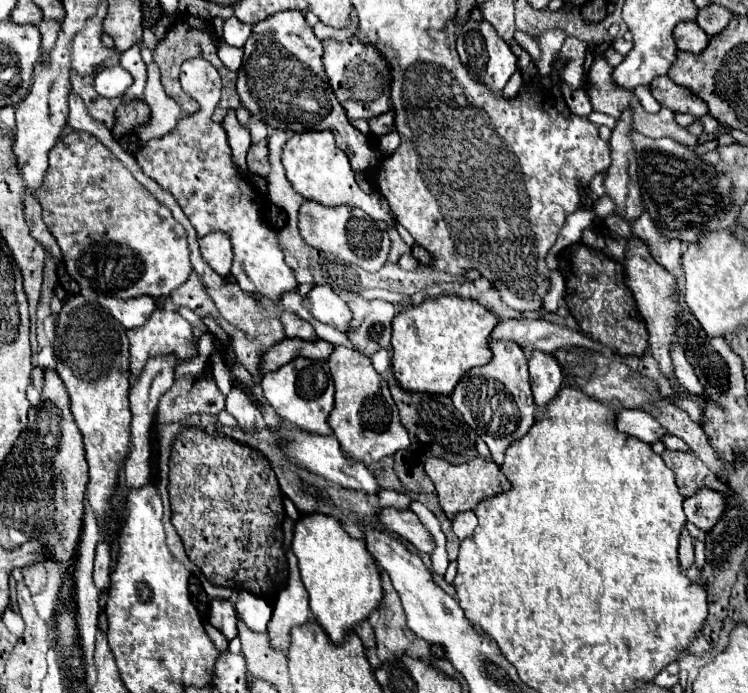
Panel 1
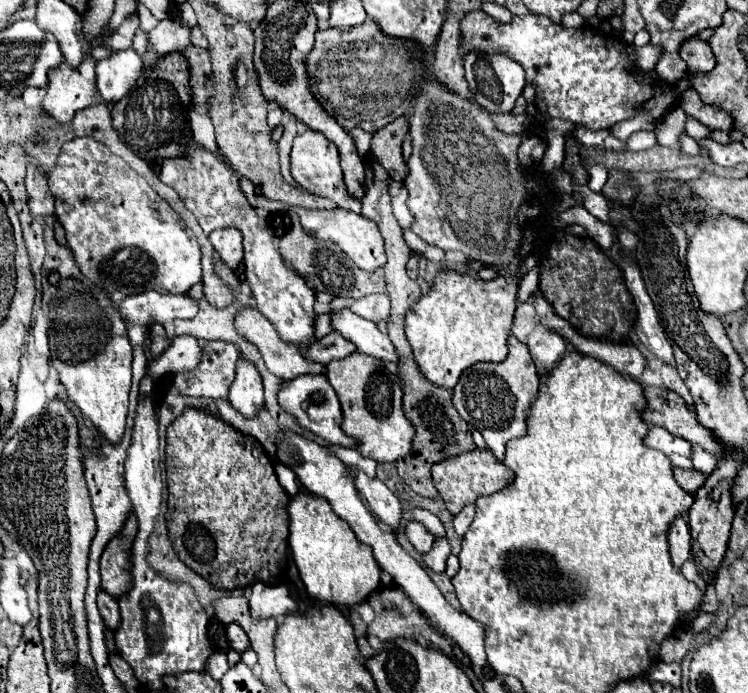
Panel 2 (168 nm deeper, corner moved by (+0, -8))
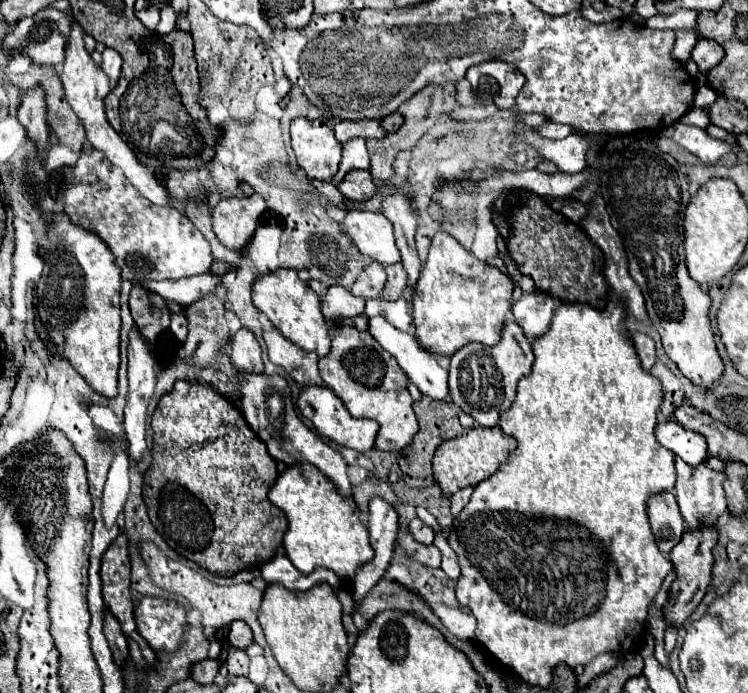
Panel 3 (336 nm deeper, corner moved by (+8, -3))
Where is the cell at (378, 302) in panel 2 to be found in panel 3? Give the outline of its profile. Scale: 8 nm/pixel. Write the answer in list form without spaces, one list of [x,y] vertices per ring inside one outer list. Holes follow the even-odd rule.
[[[370,263],[362,273],[360,273],[360,279],[352,285],[350,293],[356,295],[356,297],[362,297],[362,299],[380,299],[382,297],[382,291],[384,291],[384,285],[386,285],[386,273],[384,273],[384,267],[380,263]]]

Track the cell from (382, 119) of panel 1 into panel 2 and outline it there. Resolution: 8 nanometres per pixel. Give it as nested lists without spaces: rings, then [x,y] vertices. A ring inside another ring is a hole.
[[[402,116],[372,136],[372,154],[398,182],[408,172],[408,166],[402,158],[402,142],[406,134],[408,134],[408,120]]]

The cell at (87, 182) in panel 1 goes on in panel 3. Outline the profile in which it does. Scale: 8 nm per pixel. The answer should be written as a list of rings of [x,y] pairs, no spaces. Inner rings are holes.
[[[82,149],[78,161],[70,169],[72,177],[64,179],[60,187],[64,213],[74,225],[96,233],[108,245],[108,249],[114,255],[114,263],[122,271],[122,279],[134,283],[144,283],[150,279],[182,279],[202,275],[210,269],[214,261],[210,255],[210,245],[202,237],[202,233],[192,225],[192,221],[172,207],[160,207],[144,199],[140,191],[124,177],[124,173],[112,163],[108,163],[108,159],[98,149]]]

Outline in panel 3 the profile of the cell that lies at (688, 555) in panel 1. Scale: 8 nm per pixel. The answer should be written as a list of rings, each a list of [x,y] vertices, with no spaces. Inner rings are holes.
[[[672,493],[654,495],[648,501],[648,517],[650,517],[652,533],[658,541],[658,549],[662,553],[670,553],[672,547],[682,539],[682,533],[686,531],[684,517],[676,507],[674,495]]]

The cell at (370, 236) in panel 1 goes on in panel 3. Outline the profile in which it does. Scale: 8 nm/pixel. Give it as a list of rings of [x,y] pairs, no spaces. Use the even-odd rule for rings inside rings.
[[[350,209],[344,219],[338,221],[338,225],[362,255],[382,265],[392,265],[400,261],[400,251],[394,243],[392,223],[382,213]]]

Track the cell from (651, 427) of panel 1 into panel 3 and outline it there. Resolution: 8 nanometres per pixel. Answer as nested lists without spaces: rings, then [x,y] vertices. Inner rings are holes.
[[[674,421],[658,423],[656,425],[656,439],[660,445],[670,449],[674,455],[678,455],[688,465],[704,463],[708,457],[704,437],[694,431],[684,431],[684,427],[680,427]]]

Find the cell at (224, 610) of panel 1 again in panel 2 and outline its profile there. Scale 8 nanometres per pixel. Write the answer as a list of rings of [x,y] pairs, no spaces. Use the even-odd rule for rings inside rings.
[[[228,624],[226,636],[228,636],[228,640],[230,640],[230,646],[232,646],[236,652],[242,654],[246,648],[250,648],[248,636],[246,636],[246,632],[240,628],[240,624]]]

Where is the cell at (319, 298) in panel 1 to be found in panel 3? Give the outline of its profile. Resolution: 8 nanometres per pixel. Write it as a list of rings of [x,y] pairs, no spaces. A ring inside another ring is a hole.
[[[376,315],[372,319],[368,319],[368,333],[370,337],[382,347],[386,349],[400,365],[400,369],[408,375],[408,379],[420,389],[422,395],[432,397],[432,399],[446,399],[448,397],[448,373],[438,365],[434,355],[424,355],[424,351],[420,351],[420,347],[416,347],[416,339],[412,339],[410,333],[402,333],[396,327],[392,327],[384,317]]]

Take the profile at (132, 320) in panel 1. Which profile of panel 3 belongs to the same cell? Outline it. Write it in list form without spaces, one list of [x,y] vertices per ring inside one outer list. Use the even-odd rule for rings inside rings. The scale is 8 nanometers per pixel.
[[[204,273],[178,281],[148,281],[144,283],[144,289],[160,295],[164,301],[174,301],[180,307],[188,307],[188,303],[194,303],[200,295],[206,295],[212,287],[216,287],[218,281],[220,277]]]

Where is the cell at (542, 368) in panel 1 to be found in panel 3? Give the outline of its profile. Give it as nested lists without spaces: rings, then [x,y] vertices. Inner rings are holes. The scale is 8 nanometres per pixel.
[[[524,293],[520,301],[512,305],[514,321],[522,327],[524,335],[532,341],[540,339],[544,331],[550,329],[552,315],[554,315],[556,299],[544,293]]]

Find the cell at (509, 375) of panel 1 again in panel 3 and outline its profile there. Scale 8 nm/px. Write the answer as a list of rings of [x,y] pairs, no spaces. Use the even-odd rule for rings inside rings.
[[[508,321],[502,331],[502,341],[496,347],[468,343],[468,347],[456,351],[456,355],[450,359],[450,397],[454,405],[474,417],[480,427],[496,427],[502,413],[512,407],[512,401],[516,397],[516,383],[530,373],[532,361],[534,355],[528,339],[514,321]]]

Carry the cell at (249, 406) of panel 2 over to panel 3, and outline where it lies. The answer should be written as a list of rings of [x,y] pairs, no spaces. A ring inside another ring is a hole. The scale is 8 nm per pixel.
[[[240,329],[232,335],[232,351],[230,361],[238,373],[262,373],[264,365],[260,359],[260,345],[250,331]]]

